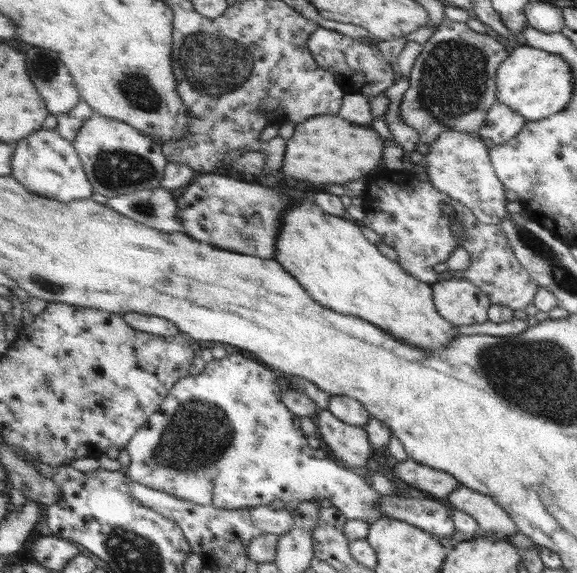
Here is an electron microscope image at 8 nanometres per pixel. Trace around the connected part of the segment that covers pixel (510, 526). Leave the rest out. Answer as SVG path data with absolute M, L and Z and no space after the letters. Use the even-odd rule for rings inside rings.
M459 486L445 502L454 510L461 510L478 519L481 530L503 535L517 534L520 530L514 518L494 498Z

